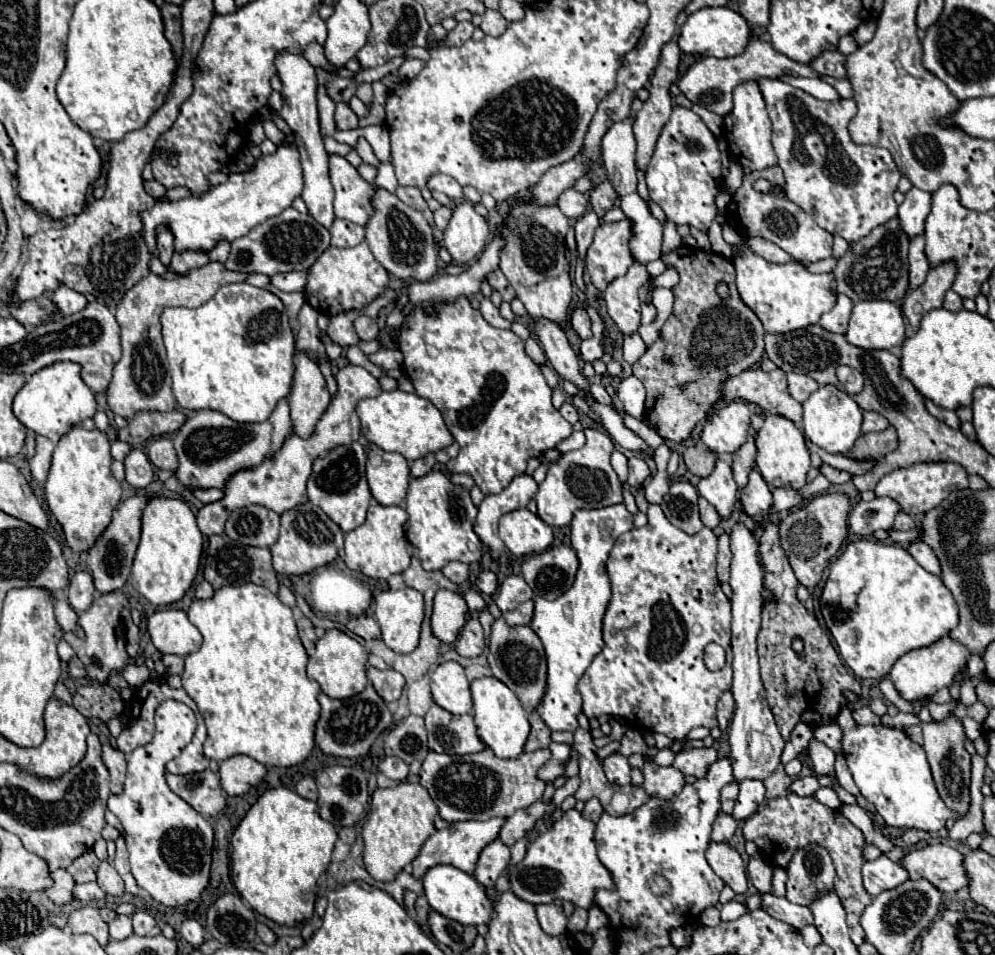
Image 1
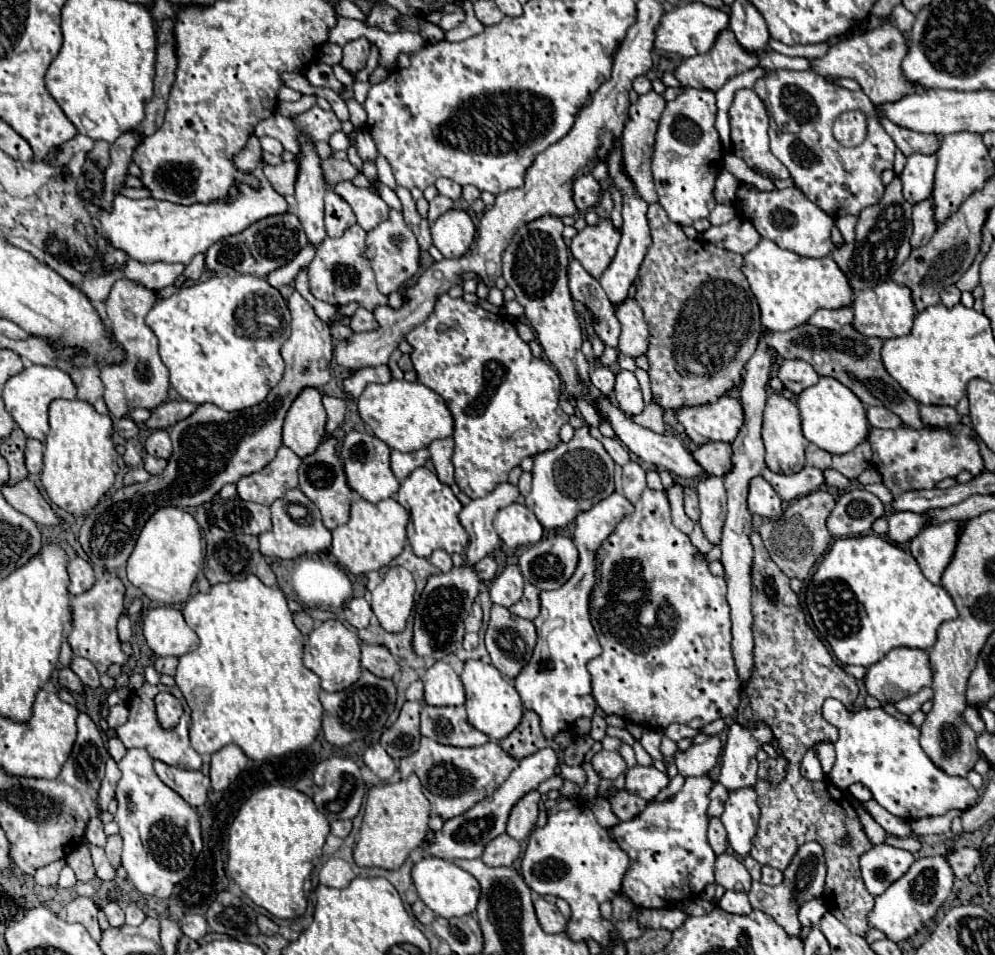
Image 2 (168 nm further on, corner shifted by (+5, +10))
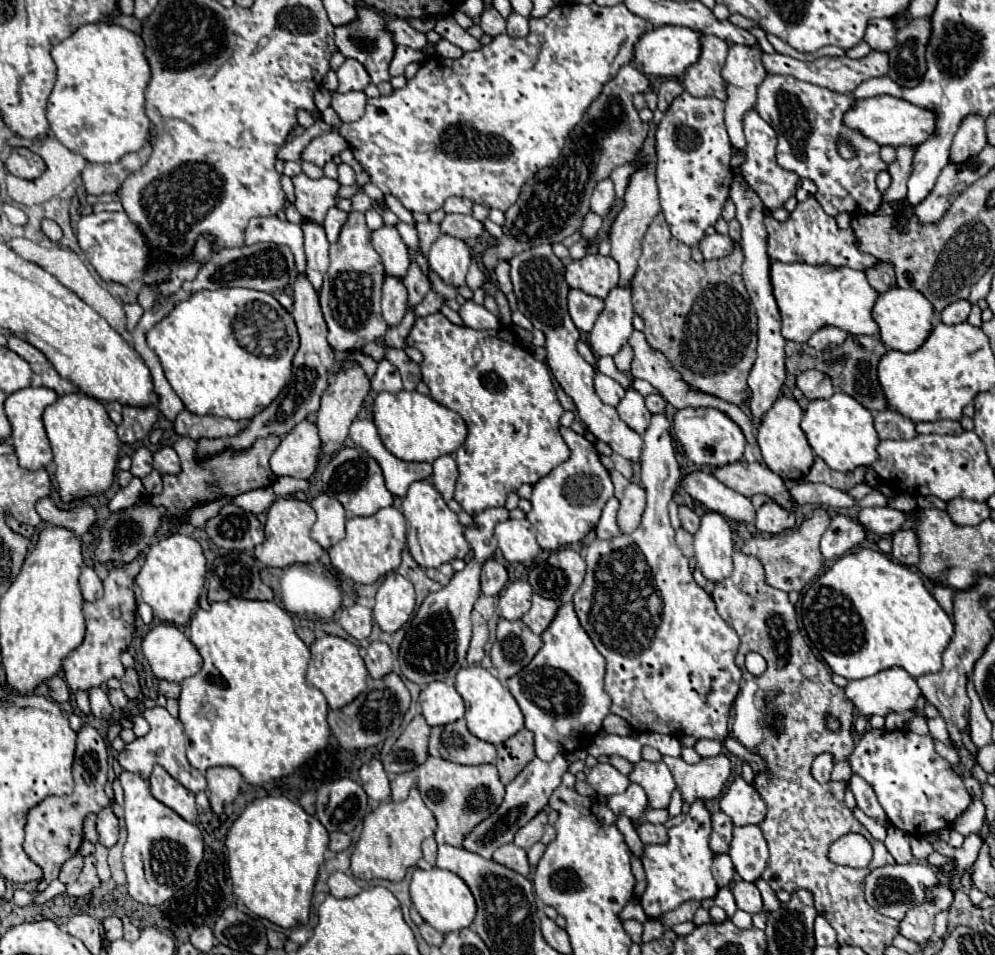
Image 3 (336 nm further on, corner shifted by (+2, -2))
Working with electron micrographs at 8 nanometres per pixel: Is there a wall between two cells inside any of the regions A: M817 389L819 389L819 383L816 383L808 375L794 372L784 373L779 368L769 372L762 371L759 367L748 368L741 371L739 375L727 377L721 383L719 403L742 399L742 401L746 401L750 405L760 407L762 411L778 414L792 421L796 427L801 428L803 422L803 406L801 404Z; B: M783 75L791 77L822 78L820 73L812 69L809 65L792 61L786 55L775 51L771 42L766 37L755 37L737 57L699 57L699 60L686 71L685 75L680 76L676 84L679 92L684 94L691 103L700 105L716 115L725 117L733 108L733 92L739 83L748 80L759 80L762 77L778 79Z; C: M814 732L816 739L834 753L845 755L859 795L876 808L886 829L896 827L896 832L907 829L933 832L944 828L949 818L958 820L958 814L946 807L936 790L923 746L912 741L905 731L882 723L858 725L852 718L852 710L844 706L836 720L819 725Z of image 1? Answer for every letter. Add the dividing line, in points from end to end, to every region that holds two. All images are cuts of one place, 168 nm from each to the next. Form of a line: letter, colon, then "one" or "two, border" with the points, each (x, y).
A: two, border (787, 373), (787, 391), (801, 403)
B: one
C: two, border (836, 720), (835, 722), (841, 731), (841, 749), (843, 753)

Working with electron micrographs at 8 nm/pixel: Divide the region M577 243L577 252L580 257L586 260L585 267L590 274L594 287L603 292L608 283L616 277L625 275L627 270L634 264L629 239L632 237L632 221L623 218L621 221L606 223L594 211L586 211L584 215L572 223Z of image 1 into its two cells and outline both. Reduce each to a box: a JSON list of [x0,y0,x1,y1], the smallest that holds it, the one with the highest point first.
[[572,211,601,258],[585,218,635,292]]

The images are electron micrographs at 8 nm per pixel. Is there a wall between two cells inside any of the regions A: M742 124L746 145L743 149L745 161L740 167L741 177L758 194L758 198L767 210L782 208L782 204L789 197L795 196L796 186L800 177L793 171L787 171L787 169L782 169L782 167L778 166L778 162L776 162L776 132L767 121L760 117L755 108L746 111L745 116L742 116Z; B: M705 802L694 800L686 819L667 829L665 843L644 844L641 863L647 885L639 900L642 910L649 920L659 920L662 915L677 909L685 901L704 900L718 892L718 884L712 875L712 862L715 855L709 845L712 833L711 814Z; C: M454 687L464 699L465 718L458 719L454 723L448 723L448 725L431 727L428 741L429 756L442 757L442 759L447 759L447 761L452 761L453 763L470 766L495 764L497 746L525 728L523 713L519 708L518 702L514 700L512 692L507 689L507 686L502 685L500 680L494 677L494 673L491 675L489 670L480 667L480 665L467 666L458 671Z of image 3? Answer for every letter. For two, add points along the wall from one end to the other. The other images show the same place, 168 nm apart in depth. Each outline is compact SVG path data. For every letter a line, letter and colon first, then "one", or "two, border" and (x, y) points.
A: one
B: one
C: two, border (465, 717), (467, 728), (472, 733), (496, 746)

